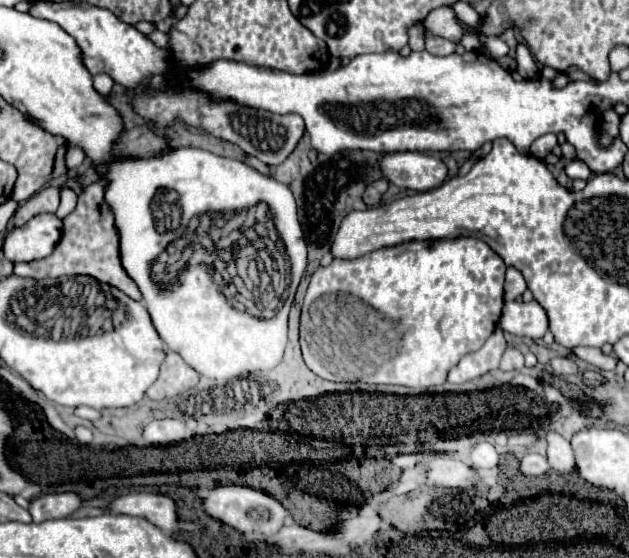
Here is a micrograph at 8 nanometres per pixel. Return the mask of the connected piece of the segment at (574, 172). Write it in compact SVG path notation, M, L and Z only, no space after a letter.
M571 161L571 163L567 163L564 170L571 179L589 179L591 177L591 171L583 161Z

